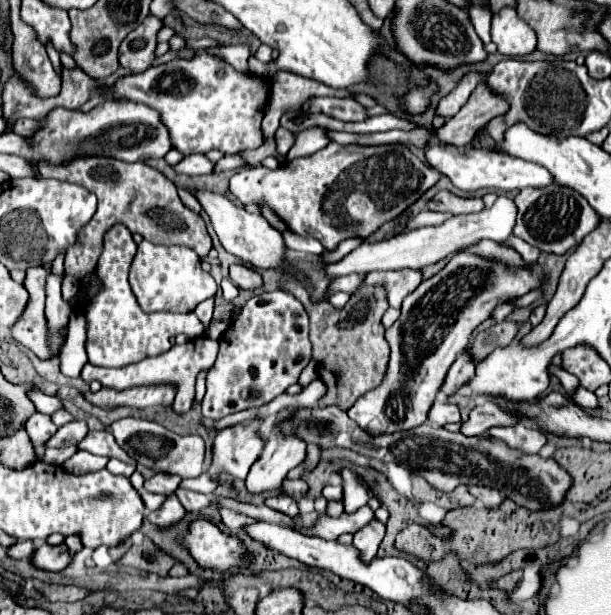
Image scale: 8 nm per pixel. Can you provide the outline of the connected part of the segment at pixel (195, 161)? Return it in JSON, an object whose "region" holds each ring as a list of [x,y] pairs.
{"region":[[[190,154],[184,156],[178,164],[172,166],[176,172],[188,174],[188,176],[196,176],[196,174],[210,174],[214,164],[204,156],[204,154]]]}

